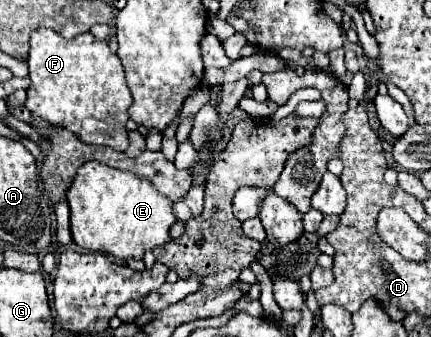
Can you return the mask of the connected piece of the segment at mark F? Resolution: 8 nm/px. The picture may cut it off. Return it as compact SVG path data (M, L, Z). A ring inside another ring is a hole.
M43 27L43 31L31 35L27 65L31 87L27 89L25 107L33 115L51 125L69 129L85 143L107 145L115 151L125 151L129 147L125 123L133 99L125 83L121 59L109 51L107 41L97 39L91 33L63 39L59 33Z

